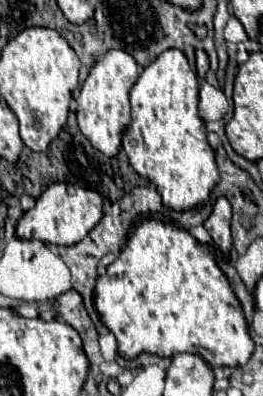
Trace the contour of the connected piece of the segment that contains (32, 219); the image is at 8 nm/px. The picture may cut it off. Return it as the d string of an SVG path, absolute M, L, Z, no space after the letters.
M54 183L36 199L36 205L22 215L22 221L18 221L16 225L16 237L40 239L42 243L54 245L76 245L90 233L90 229L102 219L102 215L100 193L70 183Z

